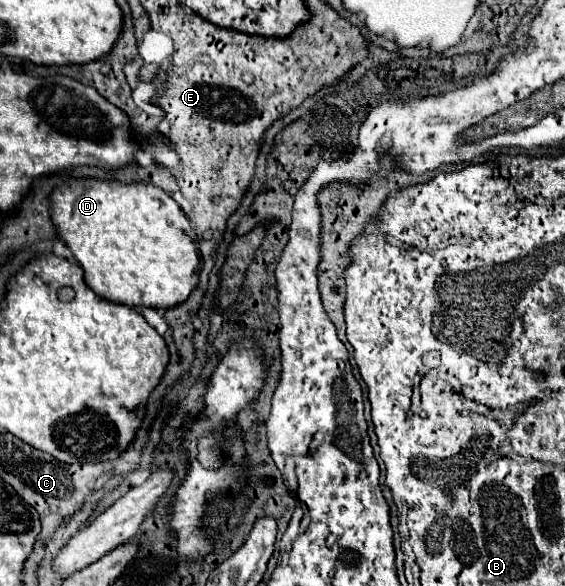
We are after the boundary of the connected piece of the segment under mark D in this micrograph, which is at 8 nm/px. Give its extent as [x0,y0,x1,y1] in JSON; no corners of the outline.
[51,179,197,309]

